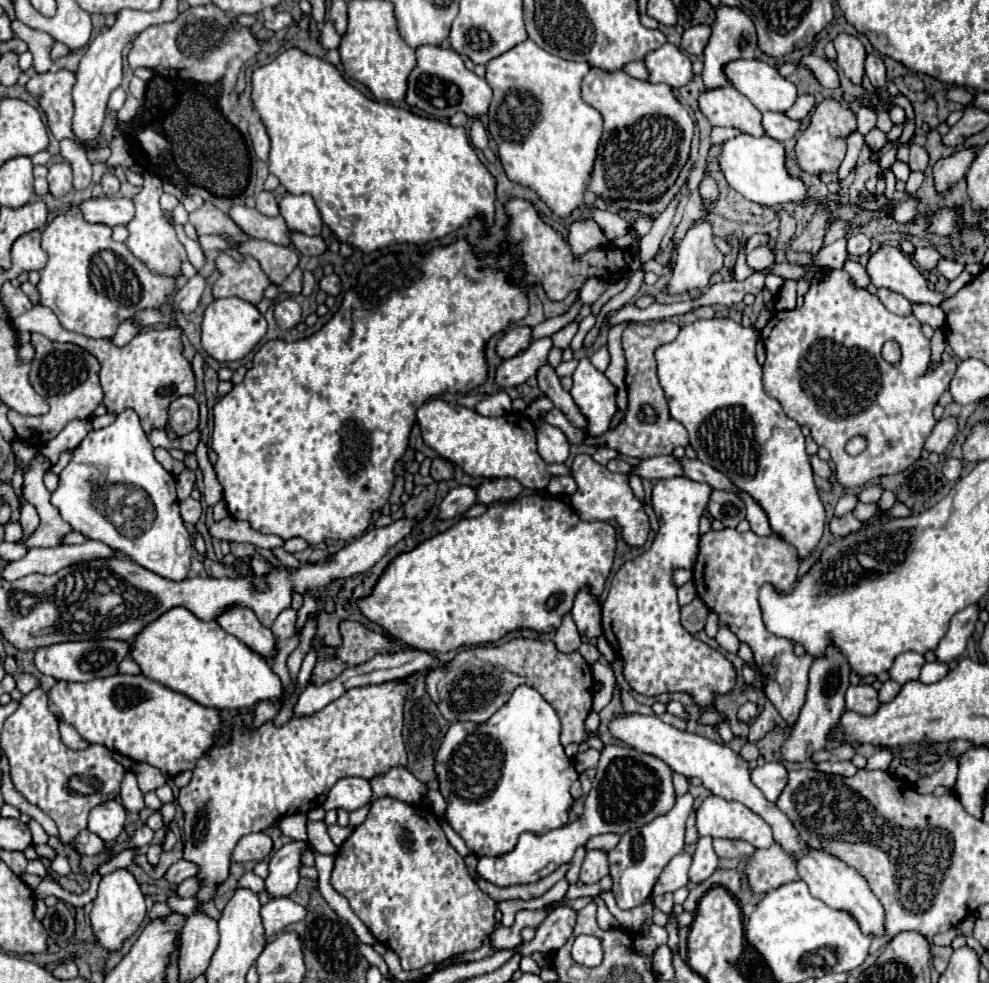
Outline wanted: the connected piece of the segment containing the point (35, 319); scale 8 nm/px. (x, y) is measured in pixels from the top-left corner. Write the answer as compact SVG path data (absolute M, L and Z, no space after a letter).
M34 306L14 320L16 330L38 332L54 342L72 342L88 350L100 362L100 384L104 390L104 404L108 412L120 414L126 408L132 408L142 422L142 428L150 432L152 428L166 428L168 422L168 404L178 396L194 394L194 372L190 362L182 356L180 328L170 330L150 330L136 334L130 344L118 348L108 339L86 338L82 334L62 328L54 312L46 306Z

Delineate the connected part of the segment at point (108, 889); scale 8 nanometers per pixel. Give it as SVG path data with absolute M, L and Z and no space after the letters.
M124 868L104 874L100 880L100 886L98 886L98 896L94 900L94 908L90 912L92 930L94 930L94 936L98 938L98 942L108 952L120 950L124 940L130 938L138 930L144 916L146 916L146 902L144 902L144 894L140 892L140 886L138 886L134 874Z

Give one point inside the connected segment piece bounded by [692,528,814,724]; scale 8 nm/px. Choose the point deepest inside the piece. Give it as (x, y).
(731, 567)

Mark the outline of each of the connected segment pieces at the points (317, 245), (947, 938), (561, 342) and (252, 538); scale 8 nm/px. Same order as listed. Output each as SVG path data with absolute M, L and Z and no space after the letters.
M292 232L292 246L296 246L304 256L322 256L326 252L326 242L320 236L304 236L300 232Z
M950 928L950 930L944 932L944 934L936 934L936 936L932 938L932 944L936 944L936 946L950 946L956 936L964 936L964 934L962 934L958 928Z
M570 322L570 324L564 326L562 330L558 330L558 332L552 336L554 348L568 348L570 342L572 342L572 338L574 338L574 334L576 334L576 330L578 330L578 322Z
M226 518L218 524L214 524L216 532L212 536L220 538L220 540L228 540L228 542L250 542L258 548L276 548L276 546L282 546L286 540L280 538L280 536L274 536L274 534L260 534L256 530L250 528L248 522L242 522L242 520L234 520L234 518Z

